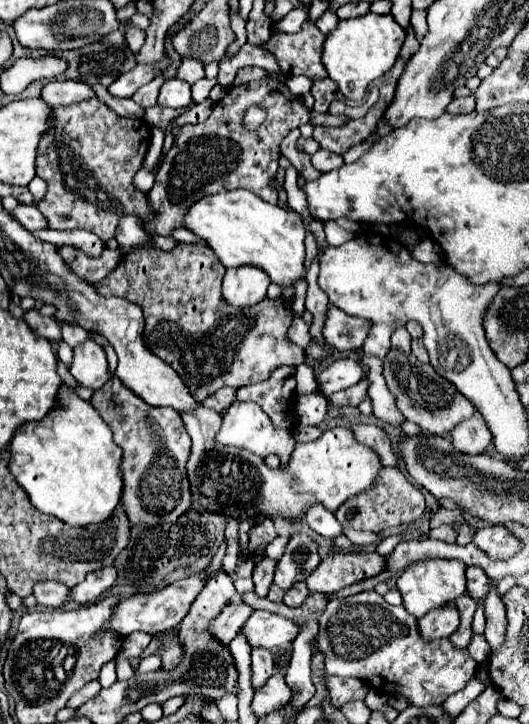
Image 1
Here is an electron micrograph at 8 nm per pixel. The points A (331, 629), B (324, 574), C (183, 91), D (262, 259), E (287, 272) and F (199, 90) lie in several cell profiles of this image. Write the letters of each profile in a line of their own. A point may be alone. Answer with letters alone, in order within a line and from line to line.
A
B
C
D E
F

